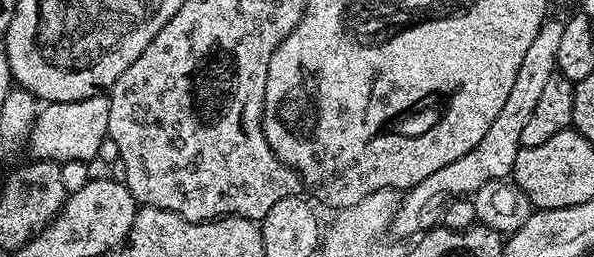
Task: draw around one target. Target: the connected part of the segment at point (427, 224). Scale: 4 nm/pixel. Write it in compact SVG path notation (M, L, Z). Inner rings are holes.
M552 18L542 23L540 32L536 34L531 47L523 58L516 80L509 87L507 100L503 108L484 133L483 139L463 156L444 165L437 172L431 173L417 185L410 187L395 204L395 213L391 216L391 223L382 233L385 241L412 239L422 232L432 229L435 225L434 214L444 209L449 202L471 196L475 191L493 179L506 179L513 171L515 156L521 149L520 140L527 117L534 111L550 79L556 73L559 43L562 40L564 23Z

